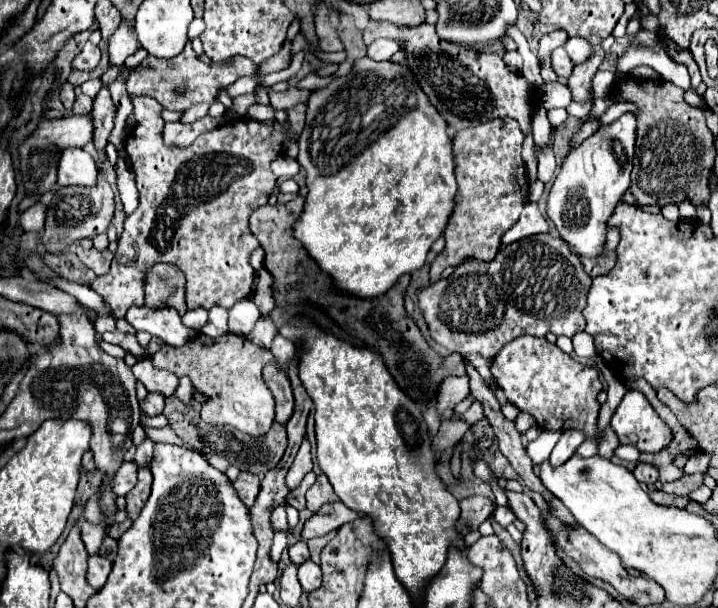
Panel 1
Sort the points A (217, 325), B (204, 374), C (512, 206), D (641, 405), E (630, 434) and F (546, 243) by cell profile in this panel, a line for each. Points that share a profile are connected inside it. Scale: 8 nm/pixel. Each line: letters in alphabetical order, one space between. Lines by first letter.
A
B
C
D E
F

